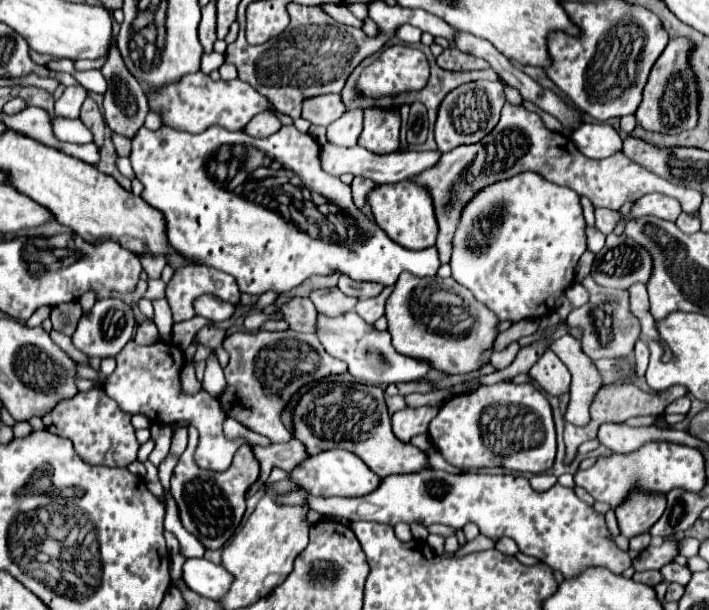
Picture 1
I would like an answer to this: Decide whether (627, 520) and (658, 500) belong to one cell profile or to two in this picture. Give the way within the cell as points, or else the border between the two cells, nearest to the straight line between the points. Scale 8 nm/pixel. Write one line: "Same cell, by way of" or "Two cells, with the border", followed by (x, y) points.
Same cell, by way of (640, 510)

